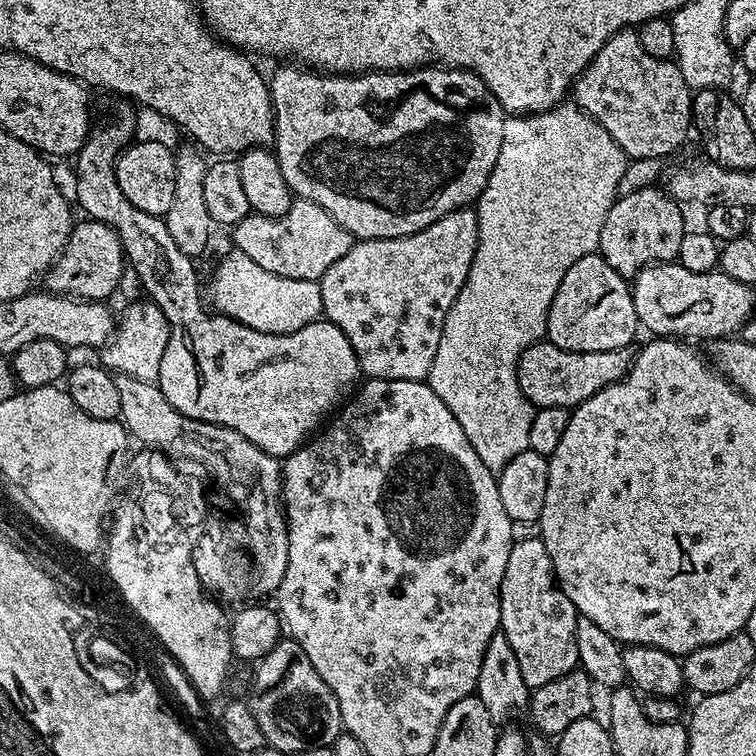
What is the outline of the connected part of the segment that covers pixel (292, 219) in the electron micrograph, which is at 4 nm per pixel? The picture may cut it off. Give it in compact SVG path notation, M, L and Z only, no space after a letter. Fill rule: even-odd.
M293 199L290 210L281 216L258 216L249 214L232 229L235 251L254 258L262 270L278 274L282 278L320 281L334 262L351 250L354 237L336 222L318 202Z

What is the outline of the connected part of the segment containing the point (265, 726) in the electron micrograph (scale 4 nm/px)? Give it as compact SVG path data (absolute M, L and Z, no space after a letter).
M291 638L281 639L255 668L256 681L252 688L256 697L251 697L250 703L254 718L258 718L258 726L262 729L265 745L278 749L282 754L331 748L342 731L338 698L334 698L330 686L318 678L314 666L310 666L310 658L306 658L306 650Z

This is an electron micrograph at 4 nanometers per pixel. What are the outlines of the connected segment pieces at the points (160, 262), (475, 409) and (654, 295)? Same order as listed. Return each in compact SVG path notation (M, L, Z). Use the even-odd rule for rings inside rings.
M128 108L118 109L116 117L109 124L104 124L101 128L100 125L93 127L92 131L88 133L86 142L80 147L80 151L74 157L74 163L76 163L77 200L75 200L75 203L78 205L78 208L78 203L80 203L80 208L84 211L83 215L87 219L102 222L116 231L124 247L127 263L130 265L131 271L132 268L136 271L136 276L140 279L141 286L144 287L143 295L151 300L153 304L156 304L158 310L162 310L162 314L166 318L168 323L168 341L166 342L166 350L162 350L162 366L158 373L158 383L162 394L166 398L166 402L170 402L170 406L174 406L174 410L186 414L186 418L194 418L195 420L210 422L218 426L226 426L230 430L242 434L242 438L254 442L254 446L258 446L266 454L277 458L287 458L295 448L299 448L301 444L305 443L325 423L326 418L331 417L345 403L346 397L357 387L362 373L358 366L358 358L354 354L354 346L350 346L350 338L346 338L346 334L342 334L342 330L338 330L338 326L334 326L326 318L315 320L312 324L302 326L293 332L263 332L262 330L254 330L237 320L232 320L229 316L221 316L215 311L209 310L206 304L206 309L204 309L204 304L200 301L200 280L196 277L195 266L192 265L195 264L193 257L182 254L180 247L174 243L174 238L170 238L170 230L166 230L166 222L163 218L154 214L146 214L146 210L138 210L138 206L134 206L130 202L130 198L126 198L126 194L122 194L122 186L118 186L116 159L118 159L120 153L129 144L133 143L134 137L137 135L135 132L136 116Z
M561 102L548 112L531 114L512 114L505 119L502 130L502 150L498 150L498 162L494 162L494 171L490 174L490 182L486 182L486 190L482 190L478 203L475 205L478 218L478 246L474 254L474 262L470 262L470 274L466 274L466 282L462 290L458 290L458 298L454 298L454 306L450 306L450 314L446 314L446 326L442 334L442 342L438 342L438 354L434 354L434 363L428 371L426 383L442 402L446 402L446 410L458 418L458 426L462 426L462 434L470 438L470 446L474 446L474 454L482 458L484 463L504 468L510 458L518 458L518 454L528 451L530 442L530 422L534 422L536 408L522 394L522 386L518 386L518 362L531 344L539 344L545 339L548 331L548 311L550 302L554 302L554 294L558 294L558 286L562 278L578 258L593 255L600 247L602 222L606 222L606 214L614 206L618 198L618 182L622 182L622 174L626 174L630 158L606 134L606 130L592 117L589 112L583 112L574 102Z
M665 262L663 264L649 264L631 281L632 301L636 318L641 329L644 328L656 338L679 338L685 342L711 342L721 338L731 337L739 333L740 327L754 314L752 308L753 285L743 284L730 278L724 272L713 270L694 274L694 270L686 270L678 262Z

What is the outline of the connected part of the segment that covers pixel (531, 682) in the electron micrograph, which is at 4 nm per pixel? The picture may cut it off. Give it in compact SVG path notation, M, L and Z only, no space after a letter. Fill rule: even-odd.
M520 538L510 550L506 574L500 587L500 631L518 658L522 678L529 689L546 686L554 678L562 678L580 663L574 638L575 606L556 582L556 575L546 554L546 546L539 538Z

